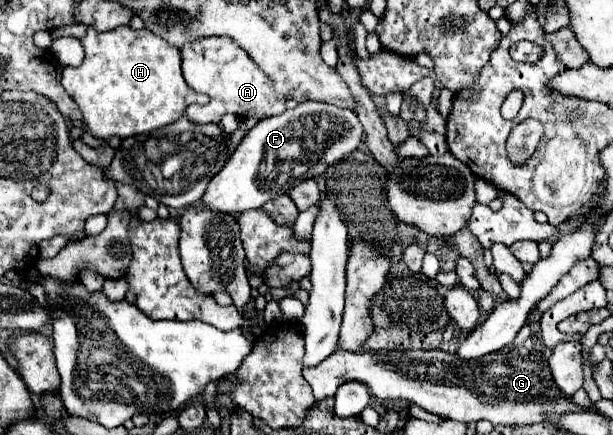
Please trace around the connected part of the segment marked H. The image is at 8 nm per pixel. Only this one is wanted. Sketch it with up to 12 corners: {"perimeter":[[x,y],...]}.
{"perimeter":[[88,27],[62,85],[96,139],[152,133],[208,97],[146,29]]}

